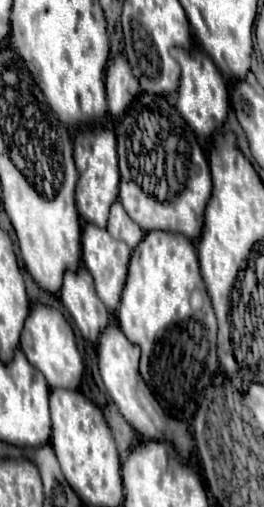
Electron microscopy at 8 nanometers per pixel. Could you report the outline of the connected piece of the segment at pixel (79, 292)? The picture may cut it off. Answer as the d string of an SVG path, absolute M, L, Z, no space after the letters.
M80 266L76 272L68 270L64 274L60 300L74 318L82 336L88 342L96 342L100 330L110 322L110 314L96 294L94 278L86 266Z

